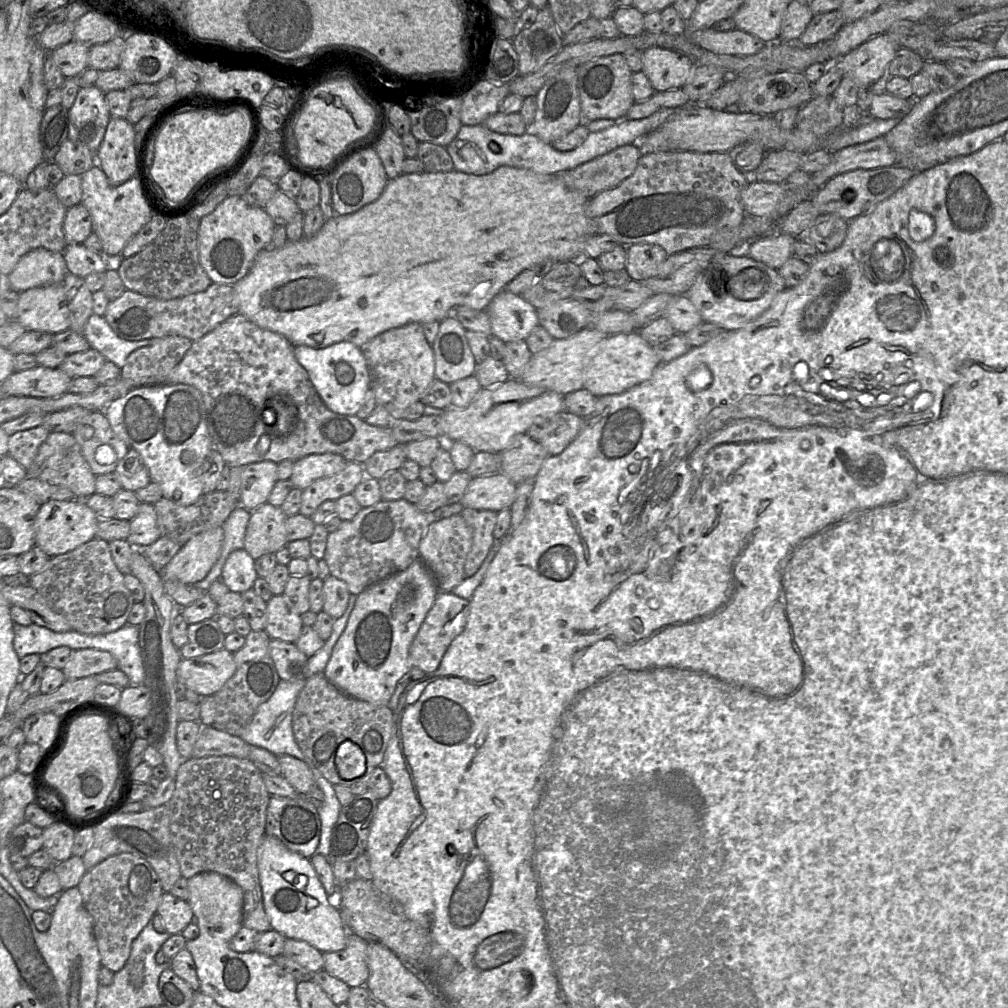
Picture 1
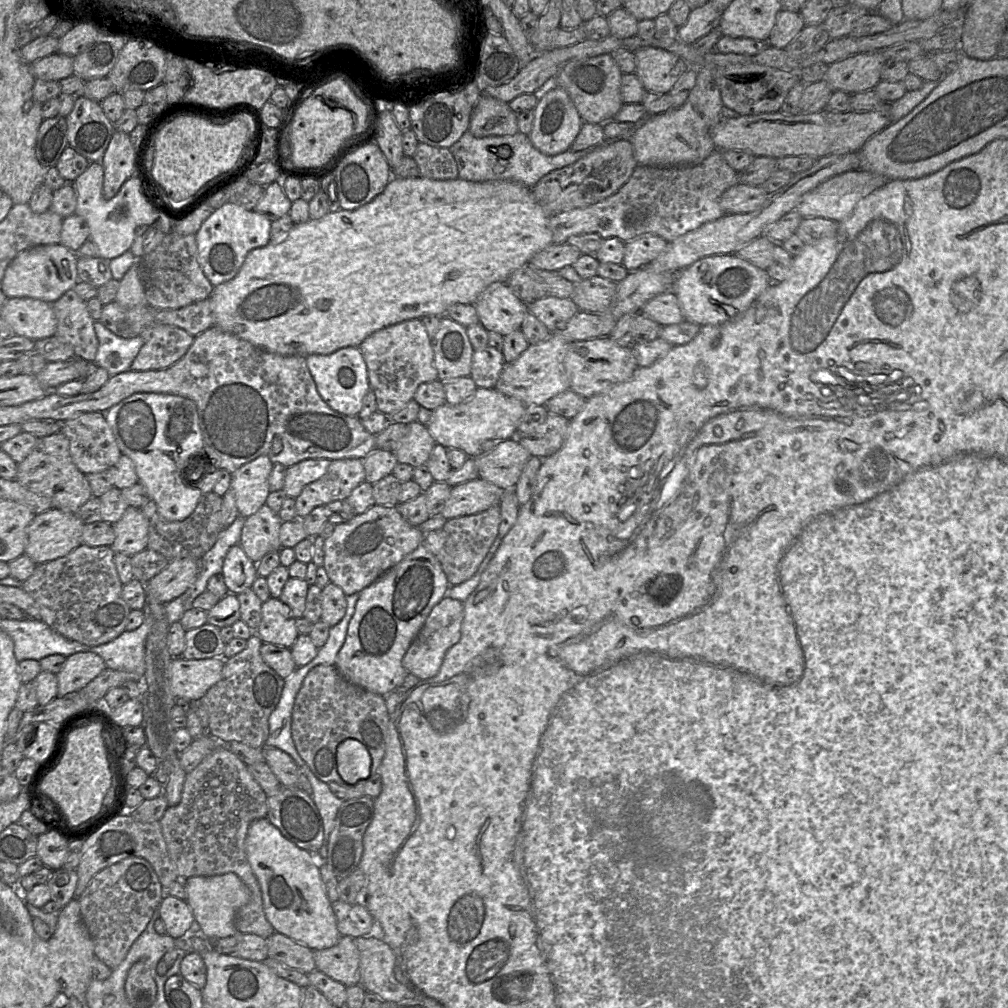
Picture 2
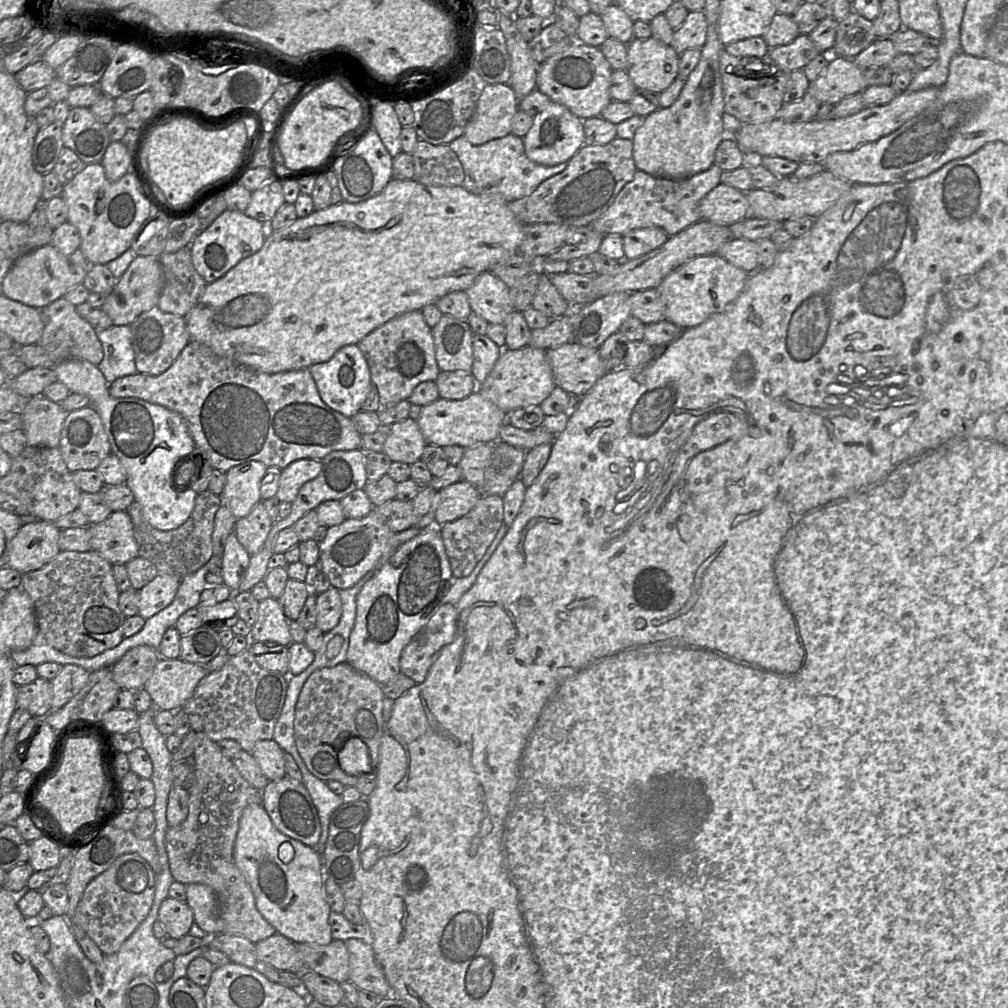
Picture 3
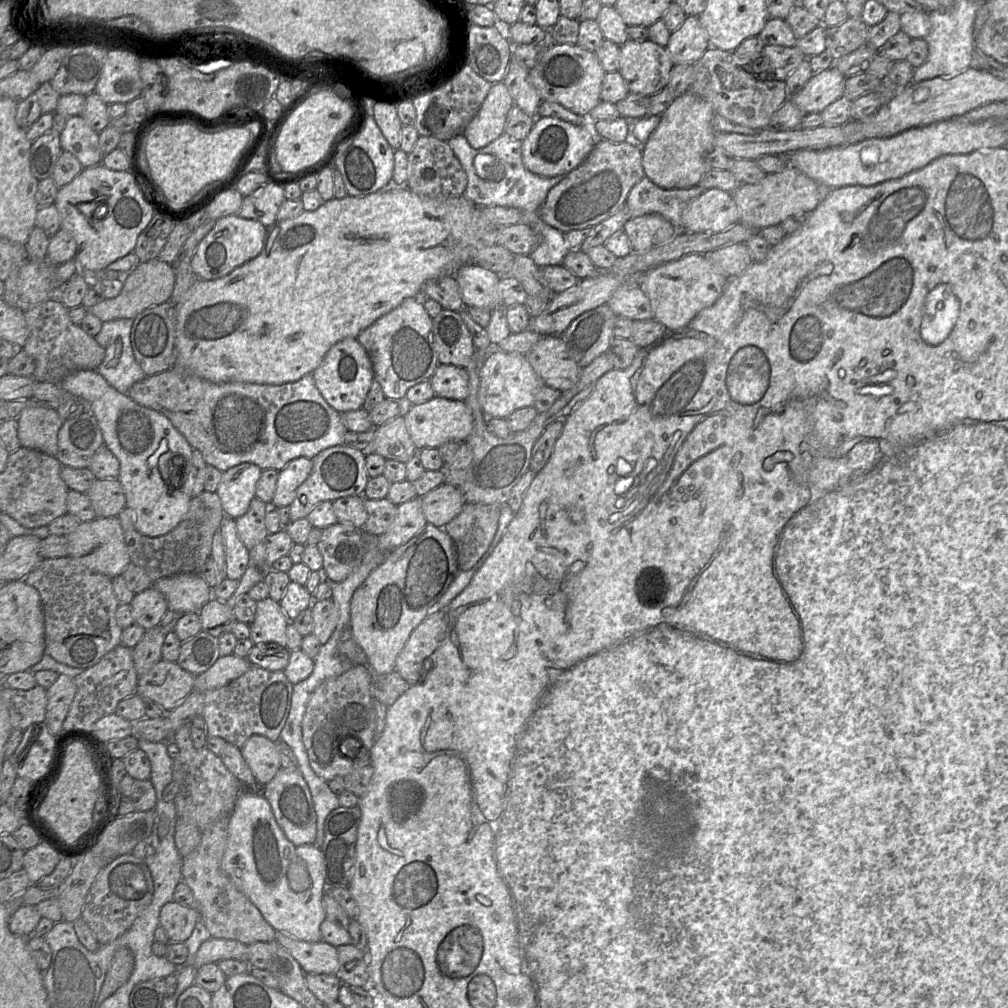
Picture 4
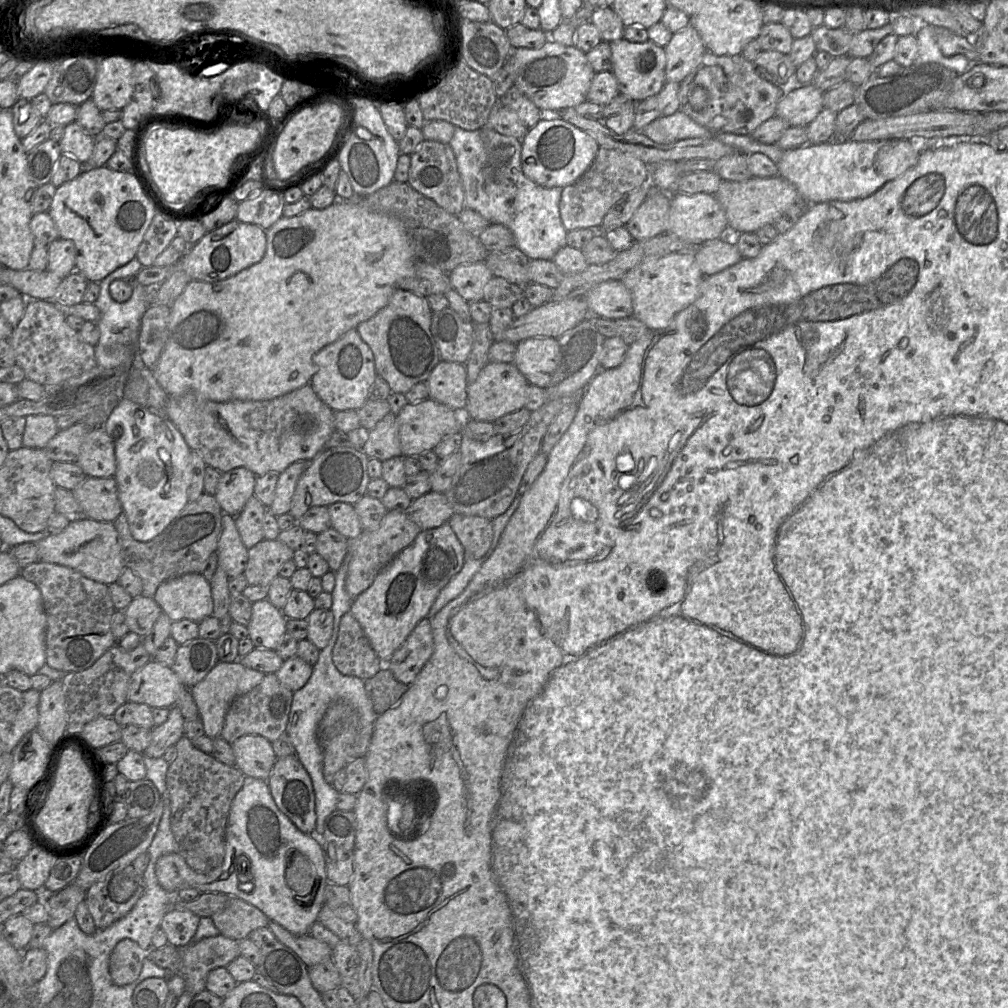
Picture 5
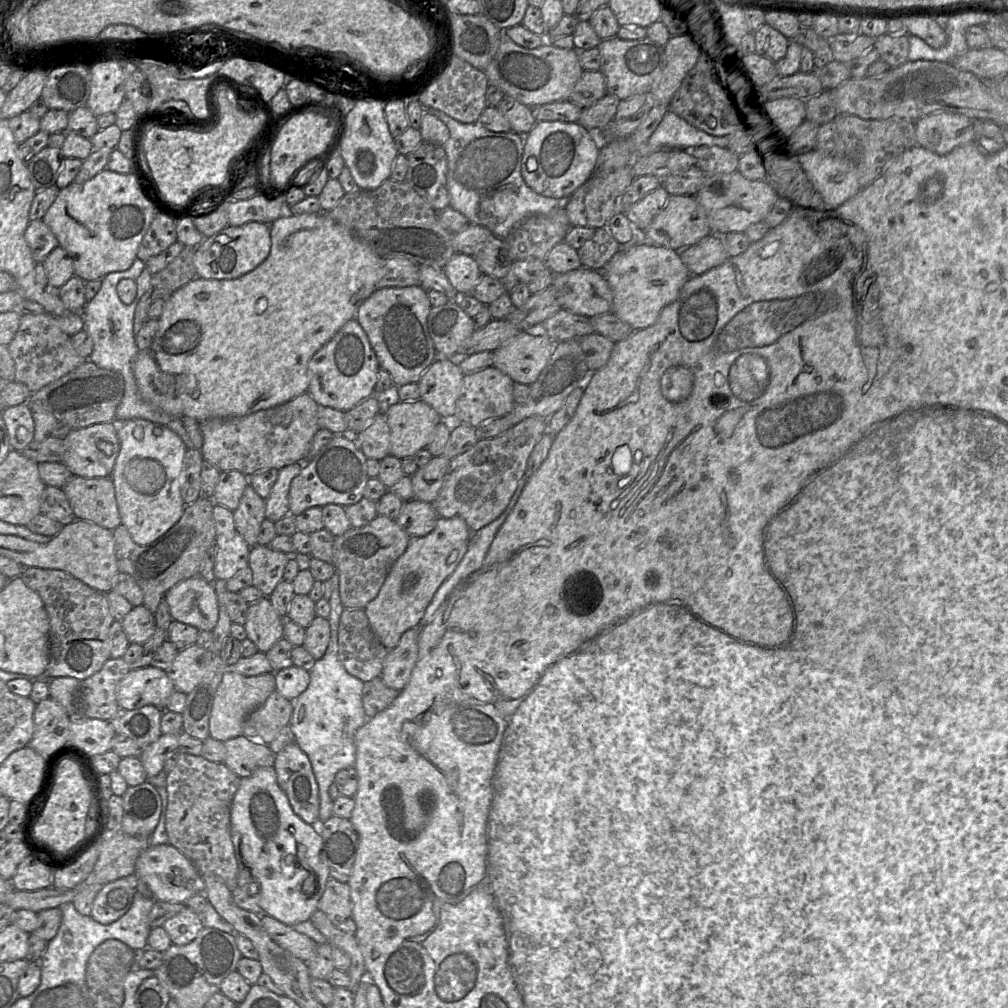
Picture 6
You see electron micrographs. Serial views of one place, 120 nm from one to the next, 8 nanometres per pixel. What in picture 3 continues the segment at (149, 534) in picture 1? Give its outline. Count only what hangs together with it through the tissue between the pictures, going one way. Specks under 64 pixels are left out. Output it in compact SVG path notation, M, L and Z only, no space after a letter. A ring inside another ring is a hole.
M126 511L112 512L104 521L88 527L91 549L112 565L126 565L138 556L133 524Z

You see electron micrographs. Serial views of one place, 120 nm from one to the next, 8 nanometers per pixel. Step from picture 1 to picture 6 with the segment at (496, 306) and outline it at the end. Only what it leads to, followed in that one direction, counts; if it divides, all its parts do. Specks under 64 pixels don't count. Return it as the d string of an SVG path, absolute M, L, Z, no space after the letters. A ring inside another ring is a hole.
M455 253L443 272L458 295L469 294L483 275L474 256L464 253Z

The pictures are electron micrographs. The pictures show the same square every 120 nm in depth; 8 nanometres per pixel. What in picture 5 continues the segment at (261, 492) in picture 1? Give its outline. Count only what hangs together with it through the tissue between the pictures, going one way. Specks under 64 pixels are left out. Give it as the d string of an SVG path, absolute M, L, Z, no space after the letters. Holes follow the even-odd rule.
M237 467L221 474L215 497L223 511L232 516L239 514L254 495L257 476L245 467Z

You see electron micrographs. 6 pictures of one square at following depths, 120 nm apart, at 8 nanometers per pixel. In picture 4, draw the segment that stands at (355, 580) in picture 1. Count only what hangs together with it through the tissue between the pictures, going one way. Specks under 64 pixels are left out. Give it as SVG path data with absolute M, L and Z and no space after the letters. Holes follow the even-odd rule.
M335 523L323 529L317 547L323 557L323 569L332 583L344 581L360 564L365 554L365 533L352 524Z

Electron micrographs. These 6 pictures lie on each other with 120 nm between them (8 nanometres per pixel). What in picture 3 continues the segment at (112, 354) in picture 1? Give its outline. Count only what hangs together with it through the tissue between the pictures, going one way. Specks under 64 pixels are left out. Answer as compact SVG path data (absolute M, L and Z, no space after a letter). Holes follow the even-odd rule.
M112 325L97 330L96 334L104 350L103 359L97 367L109 384L120 377L138 372L129 325Z

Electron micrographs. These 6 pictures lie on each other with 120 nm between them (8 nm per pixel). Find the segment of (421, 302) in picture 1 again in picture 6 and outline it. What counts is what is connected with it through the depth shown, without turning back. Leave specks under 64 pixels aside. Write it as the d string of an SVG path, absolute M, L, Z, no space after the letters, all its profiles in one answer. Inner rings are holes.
M322 212L312 214L301 214L294 215L291 213L284 213L277 220L270 225L270 236L271 236L271 250L266 260L261 263L257 268L251 272L236 278L236 279L203 279L196 277L186 285L176 290L167 300L165 308L159 317L159 330L157 331L151 344L143 350L139 350L138 354L134 358L133 372L136 380L136 384L139 393L144 401L161 409L162 411L182 417L190 417L198 421L199 423L213 420L213 419L230 419L246 416L255 413L260 410L273 408L284 404L293 398L308 391L310 385L308 363L312 356L326 344L349 320L355 318L356 313L360 305L377 289L377 282L384 276L385 259L377 255L366 243L357 239L347 228L340 223L334 221L328 214Z

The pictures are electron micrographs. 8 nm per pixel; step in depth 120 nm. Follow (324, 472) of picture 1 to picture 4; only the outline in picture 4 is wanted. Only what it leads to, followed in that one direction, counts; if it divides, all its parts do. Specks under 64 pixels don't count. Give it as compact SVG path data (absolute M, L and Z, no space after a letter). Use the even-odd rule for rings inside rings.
M306 457L291 460L279 471L273 502L277 507L290 506L297 488L308 478L313 461Z

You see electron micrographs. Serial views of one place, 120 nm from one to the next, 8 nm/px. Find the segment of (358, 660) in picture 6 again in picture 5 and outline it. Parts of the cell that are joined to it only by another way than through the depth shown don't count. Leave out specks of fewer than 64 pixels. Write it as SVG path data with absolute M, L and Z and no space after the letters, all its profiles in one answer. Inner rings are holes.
M350 611L340 619L332 660L342 674L356 676L362 680L374 676L384 665Z

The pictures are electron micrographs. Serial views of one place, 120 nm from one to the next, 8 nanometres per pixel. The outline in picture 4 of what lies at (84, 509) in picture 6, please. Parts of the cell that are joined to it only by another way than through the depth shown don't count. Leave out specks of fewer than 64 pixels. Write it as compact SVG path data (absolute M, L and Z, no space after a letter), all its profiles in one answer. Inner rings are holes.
M117 478L95 479L86 494L98 518L118 516L126 507L126 496Z

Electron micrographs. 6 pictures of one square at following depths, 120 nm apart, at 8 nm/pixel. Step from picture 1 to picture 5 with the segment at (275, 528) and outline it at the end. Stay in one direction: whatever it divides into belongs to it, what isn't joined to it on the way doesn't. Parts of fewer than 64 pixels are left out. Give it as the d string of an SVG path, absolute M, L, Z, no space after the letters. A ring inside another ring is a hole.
M252 496L242 511L235 516L235 525L247 549L256 545L264 538L264 515L267 507Z

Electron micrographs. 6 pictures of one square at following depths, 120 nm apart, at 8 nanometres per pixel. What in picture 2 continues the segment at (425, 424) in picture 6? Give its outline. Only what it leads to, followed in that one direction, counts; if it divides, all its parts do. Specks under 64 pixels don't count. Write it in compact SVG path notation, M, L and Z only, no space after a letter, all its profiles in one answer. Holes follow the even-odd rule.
M477 388L466 401L457 405L445 403L433 410L425 426L435 443L446 449L459 449L468 457L476 458L491 450L497 443L514 439L519 434L518 424L526 406L528 405L505 396L494 388Z

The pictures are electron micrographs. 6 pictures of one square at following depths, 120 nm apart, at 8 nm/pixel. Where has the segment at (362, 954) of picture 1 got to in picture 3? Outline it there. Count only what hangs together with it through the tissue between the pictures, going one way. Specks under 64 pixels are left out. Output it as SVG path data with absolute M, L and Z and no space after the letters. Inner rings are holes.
M344 941L327 945L296 943L305 971L313 971L339 984L349 980L349 953Z

